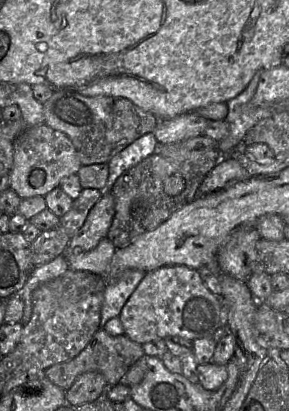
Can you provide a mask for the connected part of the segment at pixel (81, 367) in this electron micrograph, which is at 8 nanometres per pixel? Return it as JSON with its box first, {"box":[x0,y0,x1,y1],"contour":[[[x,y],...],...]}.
{"box":[43,329,144,391],"contour":[[[99,329],[80,354],[70,361],[47,368],[43,374],[53,384],[65,391],[72,386],[78,376],[87,372],[101,373],[110,387],[120,383],[130,366],[143,356],[144,351],[141,344],[132,341],[126,335],[112,336],[104,329]]]}

